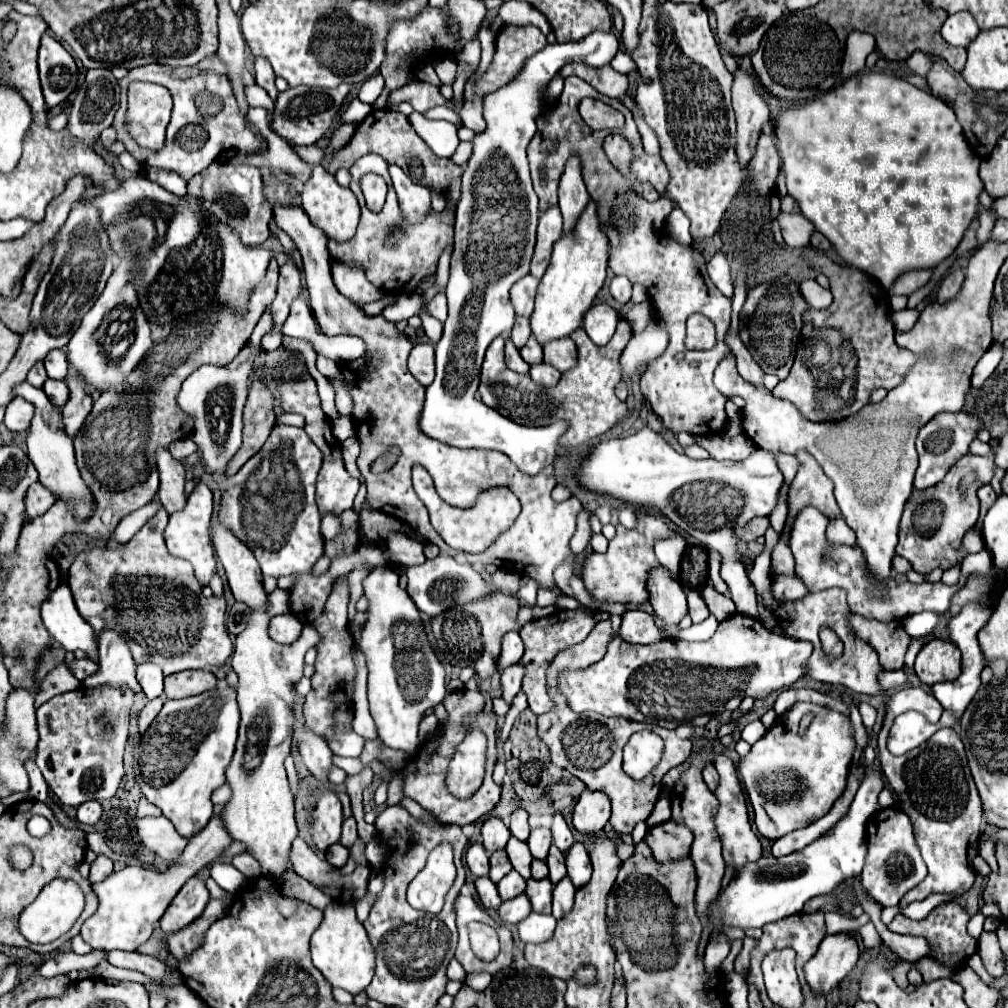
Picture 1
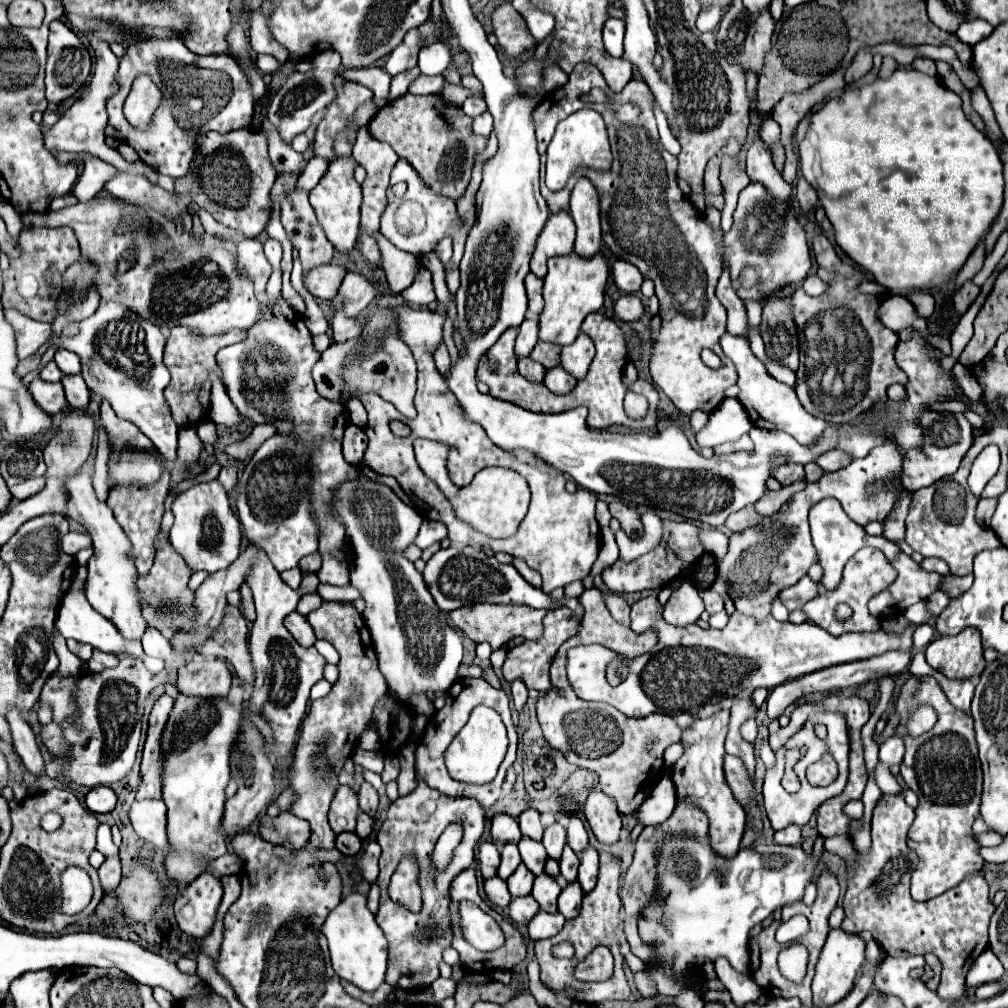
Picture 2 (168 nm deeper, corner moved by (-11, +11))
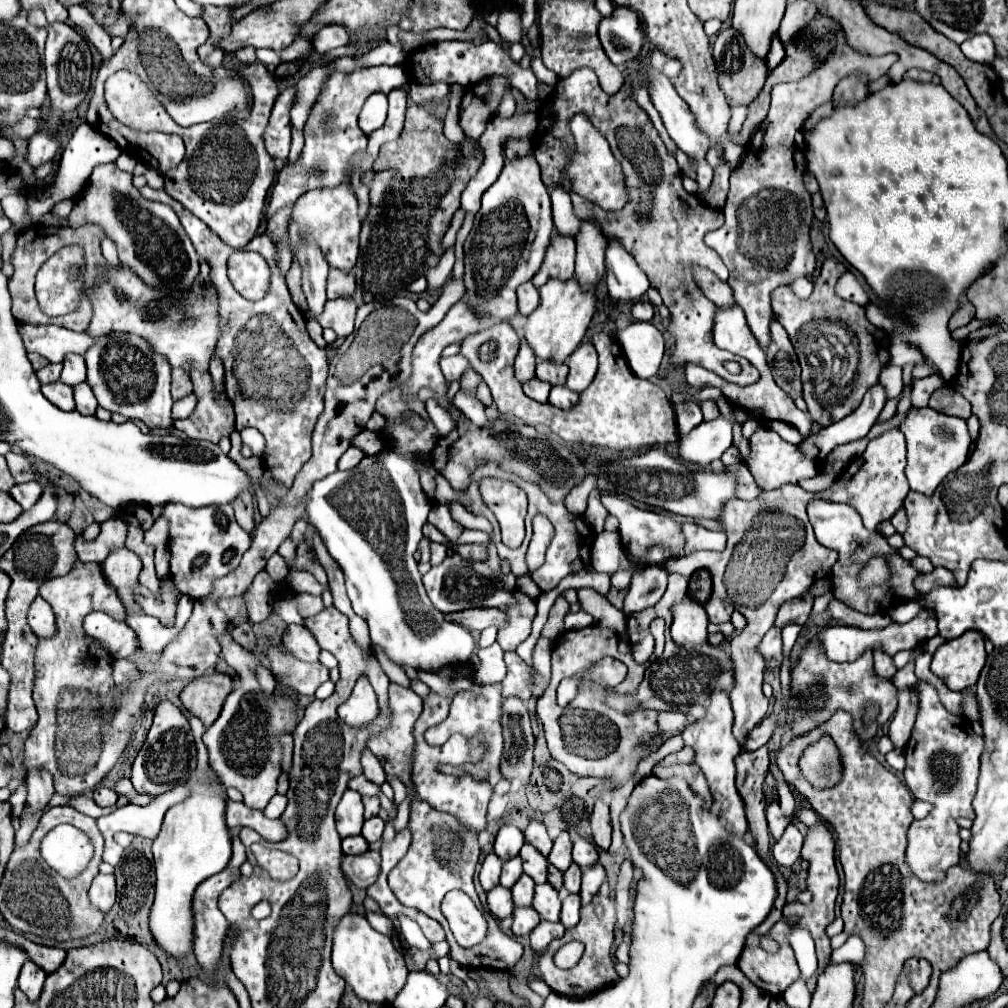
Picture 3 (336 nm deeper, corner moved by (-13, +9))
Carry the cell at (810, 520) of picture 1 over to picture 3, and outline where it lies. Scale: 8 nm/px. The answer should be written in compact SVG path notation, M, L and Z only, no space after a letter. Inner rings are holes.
M813 498L807 504L807 514L809 514L809 522L815 530L817 540L839 552L839 560L831 570L831 582L833 582L833 596L841 602L845 602L847 606L863 612L863 614L875 614L881 608L887 610L895 604L901 604L905 600L913 600L917 598L917 590L913 588L913 578L917 576L915 568L911 568L911 564L907 560L903 560L887 542L879 532L869 532L865 530L861 516L857 514L857 510L849 504L839 504L839 502L829 502L829 500L821 500L821 498ZM871 556L883 556L887 558L887 564L891 566L891 578L887 582L883 582L883 586L859 586L859 570L863 570L863 566L869 562Z

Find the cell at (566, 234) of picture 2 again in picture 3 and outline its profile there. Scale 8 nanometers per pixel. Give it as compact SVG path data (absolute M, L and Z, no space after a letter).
M555 236L551 246L547 248L545 262L531 280L535 288L541 288L549 278L569 280L573 276L575 262L575 240L567 236Z

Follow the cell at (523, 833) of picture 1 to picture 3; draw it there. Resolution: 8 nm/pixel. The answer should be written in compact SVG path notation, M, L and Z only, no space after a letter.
M533 820L533 822L527 826L527 830L525 830L525 840L527 840L531 846L535 846L543 856L549 856L553 842L551 842L551 838L549 838L543 822Z

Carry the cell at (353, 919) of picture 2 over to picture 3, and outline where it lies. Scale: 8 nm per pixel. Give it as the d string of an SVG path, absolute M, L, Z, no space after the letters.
M345 916L335 928L333 936L333 968L351 986L351 990L365 1002L391 1004L407 980L407 966L403 954L395 950L389 936L379 934L365 916Z

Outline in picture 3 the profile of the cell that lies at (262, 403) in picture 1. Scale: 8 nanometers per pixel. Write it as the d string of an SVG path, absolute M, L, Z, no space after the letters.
M243 494L239 496L235 502L233 502L233 510L235 510L235 518L239 522L239 526L247 532L251 532L255 528L255 522L253 522L253 498L249 494Z

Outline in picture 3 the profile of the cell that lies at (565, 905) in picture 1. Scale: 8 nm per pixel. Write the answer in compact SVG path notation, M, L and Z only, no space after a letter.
M569 894L563 900L563 908L561 908L561 922L565 928L573 928L579 922L579 910L581 910L579 894Z

